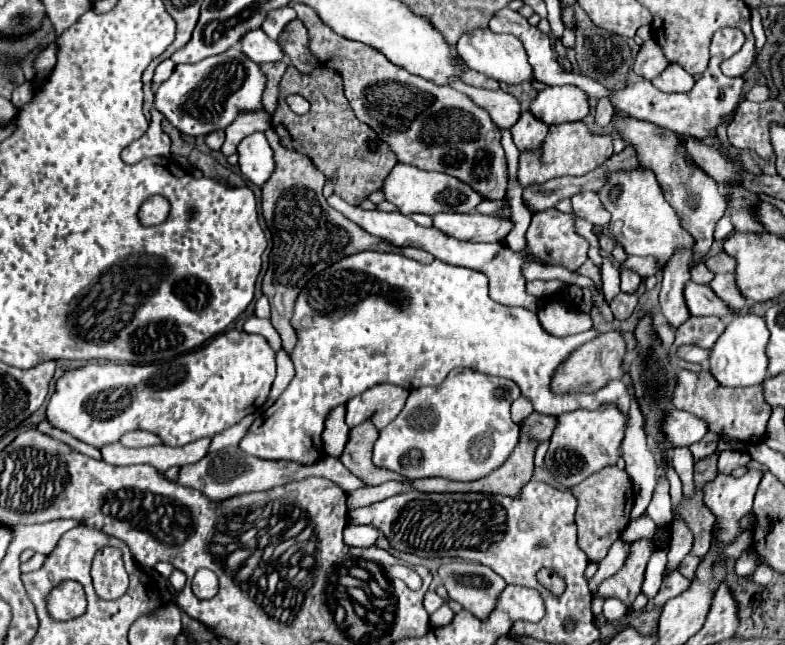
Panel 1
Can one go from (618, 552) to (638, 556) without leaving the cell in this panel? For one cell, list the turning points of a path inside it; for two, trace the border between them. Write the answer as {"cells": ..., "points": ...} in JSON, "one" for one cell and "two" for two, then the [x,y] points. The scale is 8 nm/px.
{"cells":"two","points":[[593,593],[596,592],[596,589],[604,580],[616,574],[623,567],[629,553],[629,546]]}

